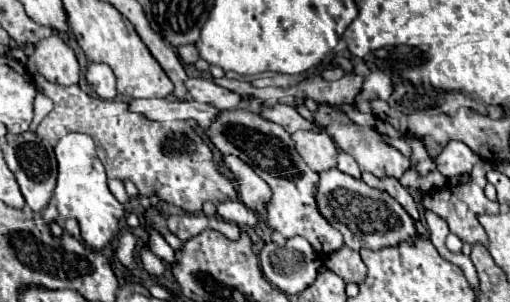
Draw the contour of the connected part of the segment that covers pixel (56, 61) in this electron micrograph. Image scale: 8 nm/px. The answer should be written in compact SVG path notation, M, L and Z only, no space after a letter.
M52 33L36 45L34 53L28 57L26 67L30 73L40 73L50 83L64 87L78 83L80 77L76 55L58 33Z

